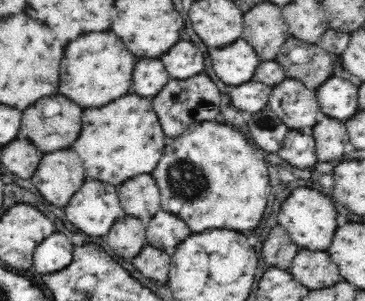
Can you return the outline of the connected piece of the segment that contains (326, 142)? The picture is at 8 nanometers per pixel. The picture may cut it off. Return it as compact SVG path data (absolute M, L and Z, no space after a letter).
M325 116L325 120L316 122L315 128L312 127L312 134L315 136L317 158L321 162L339 158L345 152L345 144L349 142L343 121L337 122L334 118L327 116Z

